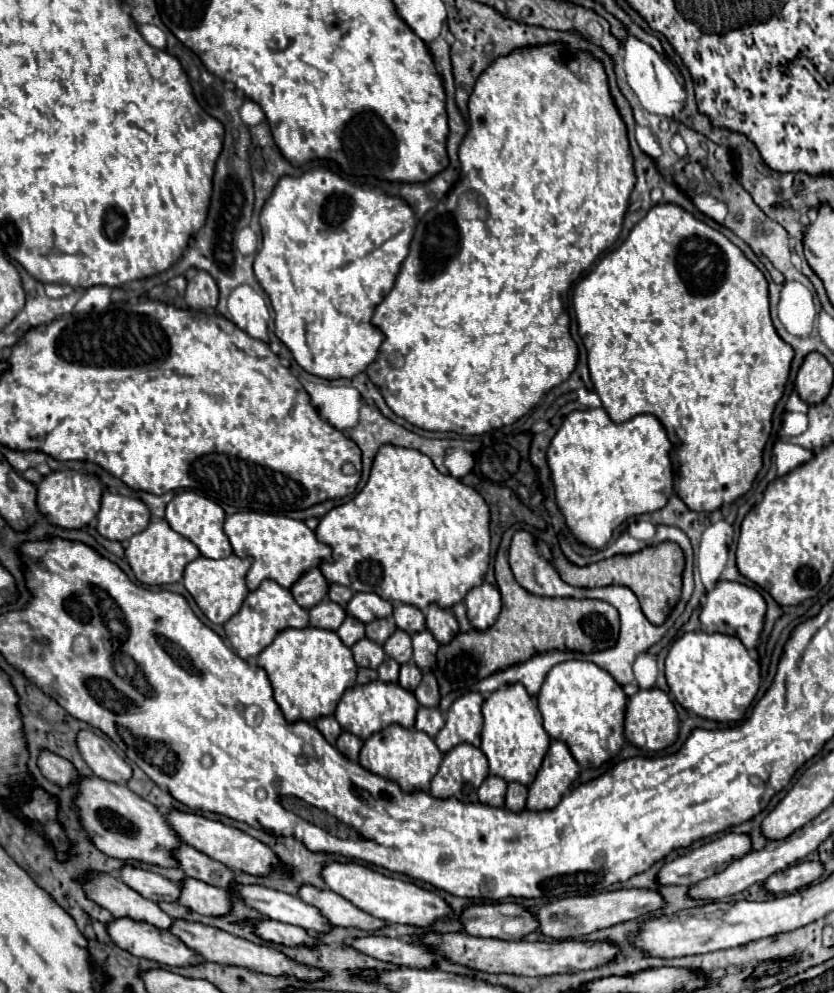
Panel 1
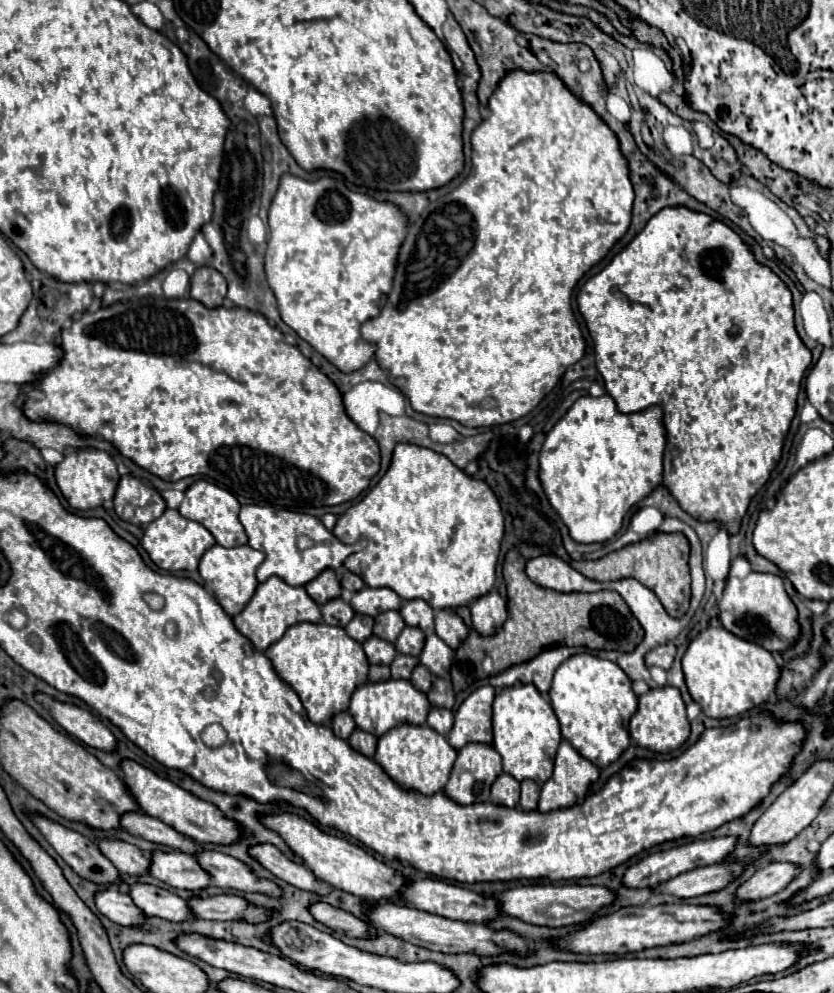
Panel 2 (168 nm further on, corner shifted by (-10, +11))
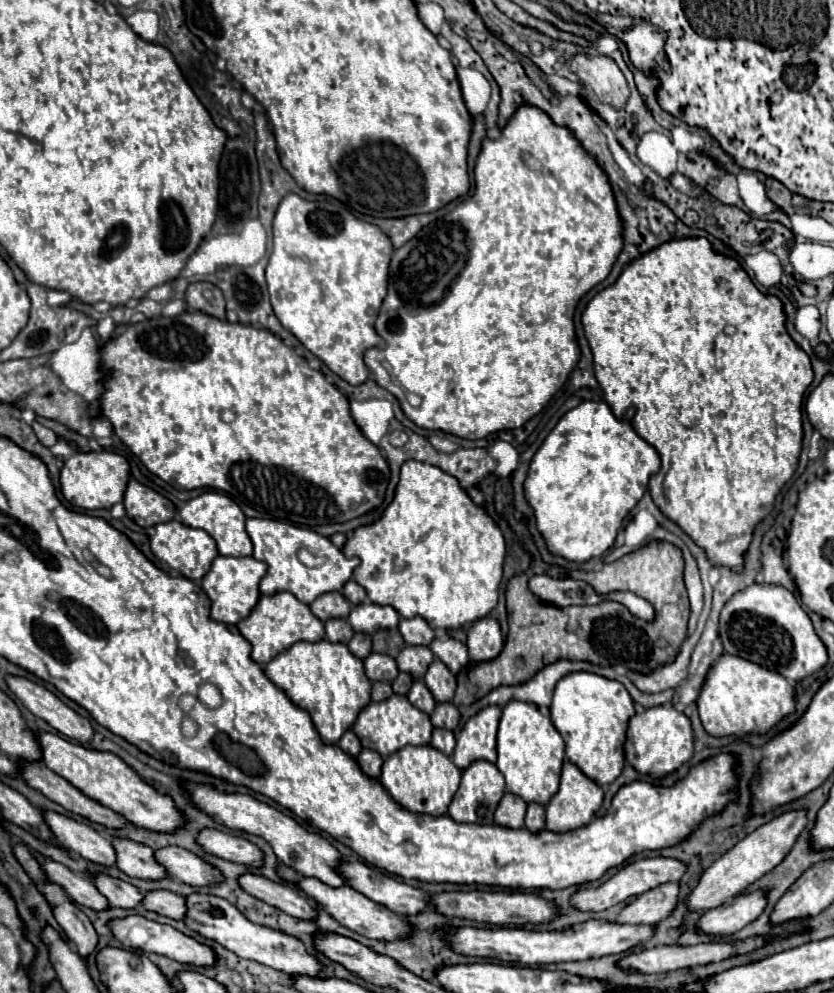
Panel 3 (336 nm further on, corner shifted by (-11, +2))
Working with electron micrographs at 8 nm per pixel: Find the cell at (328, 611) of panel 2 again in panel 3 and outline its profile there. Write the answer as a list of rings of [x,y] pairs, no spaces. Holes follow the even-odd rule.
[[[334,618],[326,622],[326,638],[330,642],[342,642],[348,644],[350,638],[354,636],[352,626],[346,622],[346,618]]]

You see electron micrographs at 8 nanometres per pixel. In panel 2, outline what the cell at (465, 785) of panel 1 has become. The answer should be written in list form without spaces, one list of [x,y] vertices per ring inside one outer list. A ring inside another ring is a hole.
[[[469,743],[457,753],[443,793],[459,805],[487,803],[493,781],[503,773],[501,755],[491,745]]]

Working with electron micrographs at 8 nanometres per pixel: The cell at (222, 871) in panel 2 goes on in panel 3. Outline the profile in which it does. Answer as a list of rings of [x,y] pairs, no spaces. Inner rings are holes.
[[[178,846],[156,850],[156,860],[166,868],[172,878],[178,878],[188,886],[206,886],[210,884],[210,880],[218,880],[210,864],[202,864],[202,860],[198,860],[194,852]]]

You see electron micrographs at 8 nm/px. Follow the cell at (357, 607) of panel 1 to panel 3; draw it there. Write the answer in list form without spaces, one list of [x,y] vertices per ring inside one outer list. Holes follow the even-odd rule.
[[[372,602],[352,606],[352,612],[348,616],[348,624],[354,628],[354,632],[368,634],[374,634],[380,628],[396,628],[398,620],[400,616],[392,606],[380,606]]]

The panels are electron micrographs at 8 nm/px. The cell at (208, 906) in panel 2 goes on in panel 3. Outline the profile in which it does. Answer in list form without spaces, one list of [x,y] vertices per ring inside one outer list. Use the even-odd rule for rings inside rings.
[[[166,890],[146,892],[142,908],[158,912],[158,914],[174,918],[174,920],[186,920],[186,900],[182,900],[182,896],[178,896],[178,894],[166,892]]]

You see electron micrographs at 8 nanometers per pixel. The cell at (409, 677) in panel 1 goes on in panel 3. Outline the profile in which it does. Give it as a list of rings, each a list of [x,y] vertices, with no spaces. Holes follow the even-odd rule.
[[[416,678],[416,680],[414,680],[414,684],[412,684],[410,692],[408,692],[408,700],[410,700],[418,710],[422,710],[422,712],[426,712],[426,714],[430,714],[430,712],[434,710],[434,706],[436,706],[436,700],[434,700],[432,692],[426,688],[426,684],[424,684],[422,678]]]

